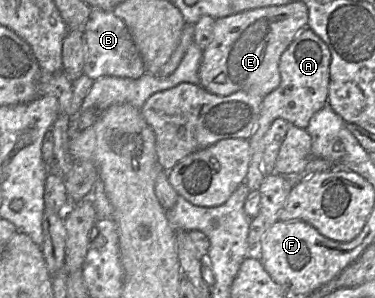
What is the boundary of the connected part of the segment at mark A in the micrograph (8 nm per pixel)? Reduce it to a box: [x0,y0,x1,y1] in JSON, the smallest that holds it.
[245,26,331,190]

